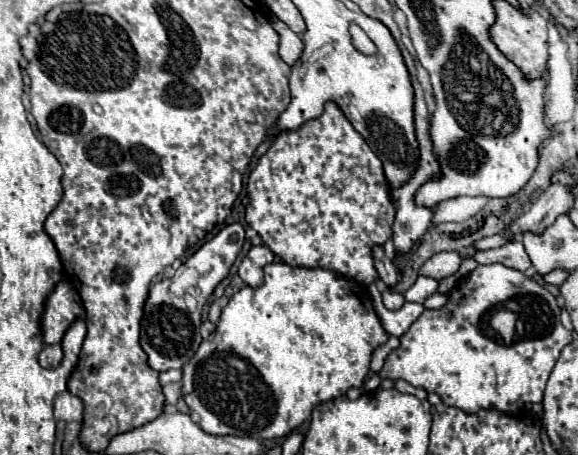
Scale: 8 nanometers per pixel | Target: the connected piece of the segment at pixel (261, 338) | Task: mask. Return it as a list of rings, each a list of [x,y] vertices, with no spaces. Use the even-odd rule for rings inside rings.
[[[274,261],[274,263],[266,265],[264,283],[258,289],[252,289],[252,287],[244,285],[228,301],[228,305],[222,309],[220,323],[214,331],[214,341],[206,341],[206,345],[204,345],[204,353],[208,353],[208,355],[194,357],[194,365],[184,365],[182,367],[182,397],[184,397],[186,405],[190,407],[190,411],[200,415],[198,425],[206,433],[212,433],[212,435],[238,435],[238,437],[252,437],[252,439],[284,439],[290,431],[298,429],[306,419],[310,419],[310,413],[312,413],[314,405],[330,401],[330,399],[340,397],[340,395],[346,395],[346,391],[352,389],[352,387],[362,387],[364,379],[368,375],[368,369],[370,369],[372,353],[386,341],[388,341],[388,333],[382,327],[380,317],[374,311],[372,297],[368,295],[368,289],[362,283],[344,279],[344,277],[340,277],[338,273],[334,273],[329,269],[290,267],[284,261]],[[240,357],[244,361],[248,361],[252,367],[240,367]]]

